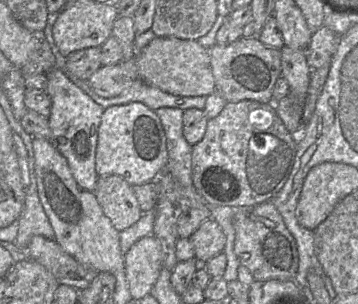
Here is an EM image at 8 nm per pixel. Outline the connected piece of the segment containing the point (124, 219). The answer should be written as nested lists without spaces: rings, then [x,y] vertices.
[[[98,176],[94,194],[103,213],[118,232],[132,226],[142,215],[133,187],[121,176]]]

